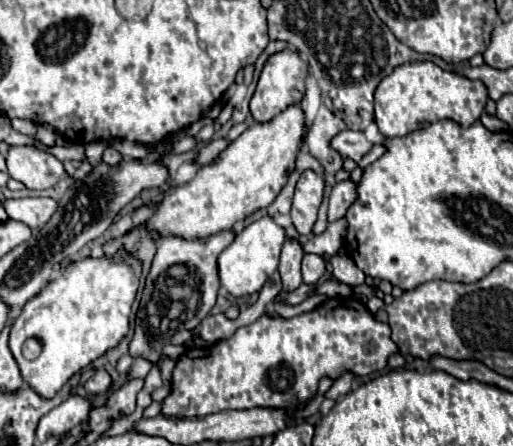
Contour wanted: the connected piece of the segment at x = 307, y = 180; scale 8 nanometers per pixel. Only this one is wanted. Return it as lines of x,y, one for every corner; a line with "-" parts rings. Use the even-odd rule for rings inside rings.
306,170
296,184
290,216
300,234
312,232
312,226
318,218
318,208
324,198
324,184
324,176
316,174
314,170

